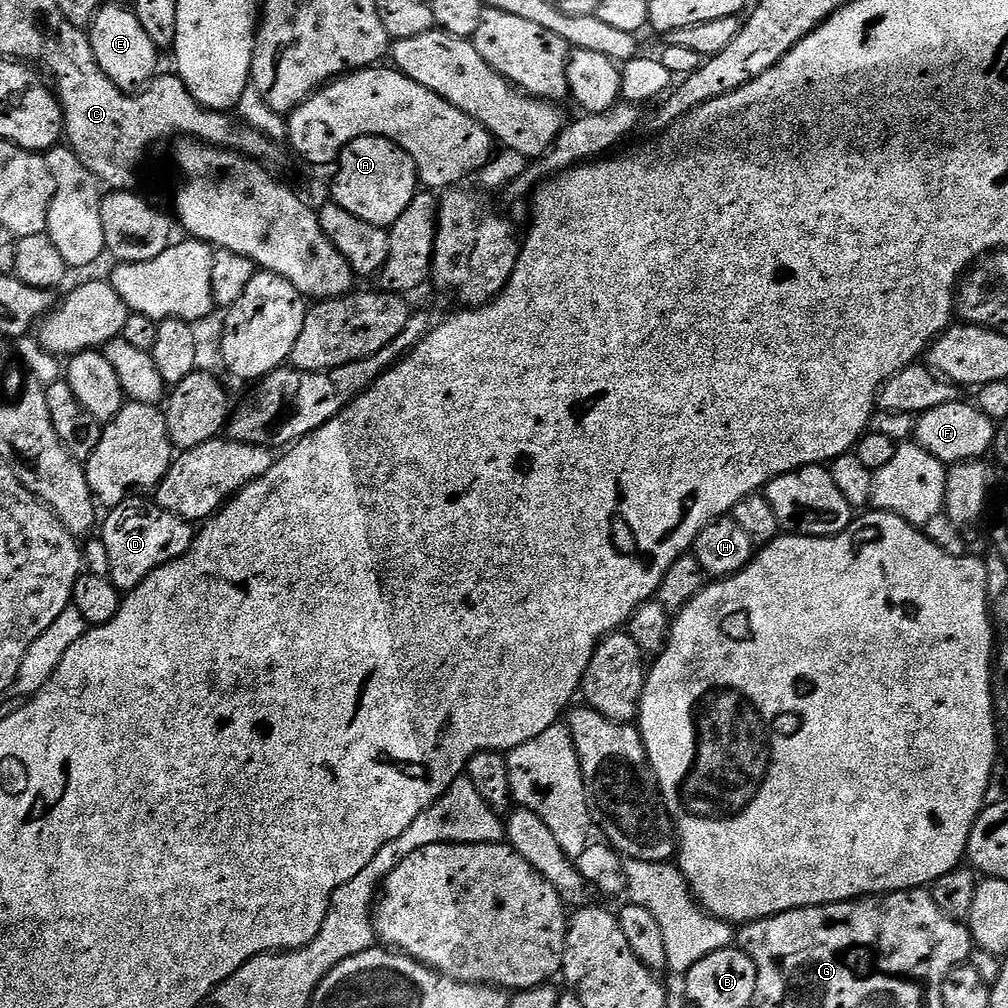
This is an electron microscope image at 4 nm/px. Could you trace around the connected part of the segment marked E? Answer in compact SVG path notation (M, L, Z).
M105 3L94 18L87 38L92 44L94 58L98 66L118 86L129 94L135 94L148 87L158 75L156 67L160 64L161 49L150 42L150 34L142 30L142 22L138 22L135 11L131 7L119 8L116 4Z

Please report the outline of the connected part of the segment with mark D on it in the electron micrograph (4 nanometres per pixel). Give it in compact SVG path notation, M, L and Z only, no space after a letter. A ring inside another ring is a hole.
M132 502L127 506L111 509L105 520L103 517L102 527L99 529L101 532L98 532L99 539L106 546L106 555L110 558L110 570L107 577L121 594L127 594L137 588L148 575L158 570L158 566L166 566L166 562L174 562L182 558L192 549L192 542L197 533L197 529L189 521L184 520L178 514L170 514L170 510L162 510L154 502L136 503Z

